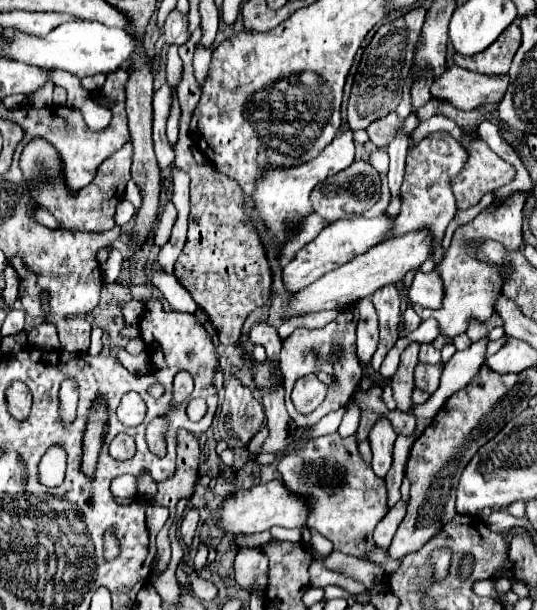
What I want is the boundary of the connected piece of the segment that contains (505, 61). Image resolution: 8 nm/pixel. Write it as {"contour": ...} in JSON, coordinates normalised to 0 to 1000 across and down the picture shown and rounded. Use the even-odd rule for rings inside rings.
{"contour":[[[955,36],[955,39],[948,39],[948,46],[940,46],[937,59],[929,59],[929,66],[922,66],[922,72],[914,72],[914,79],[892,85],[892,92],[877,92],[877,95],[862,95],[851,89],[847,105],[862,108],[877,118],[892,118],[892,121],[940,121],[940,118],[948,118],[959,85],[966,82],[966,66],[970,66],[966,39]]]}

